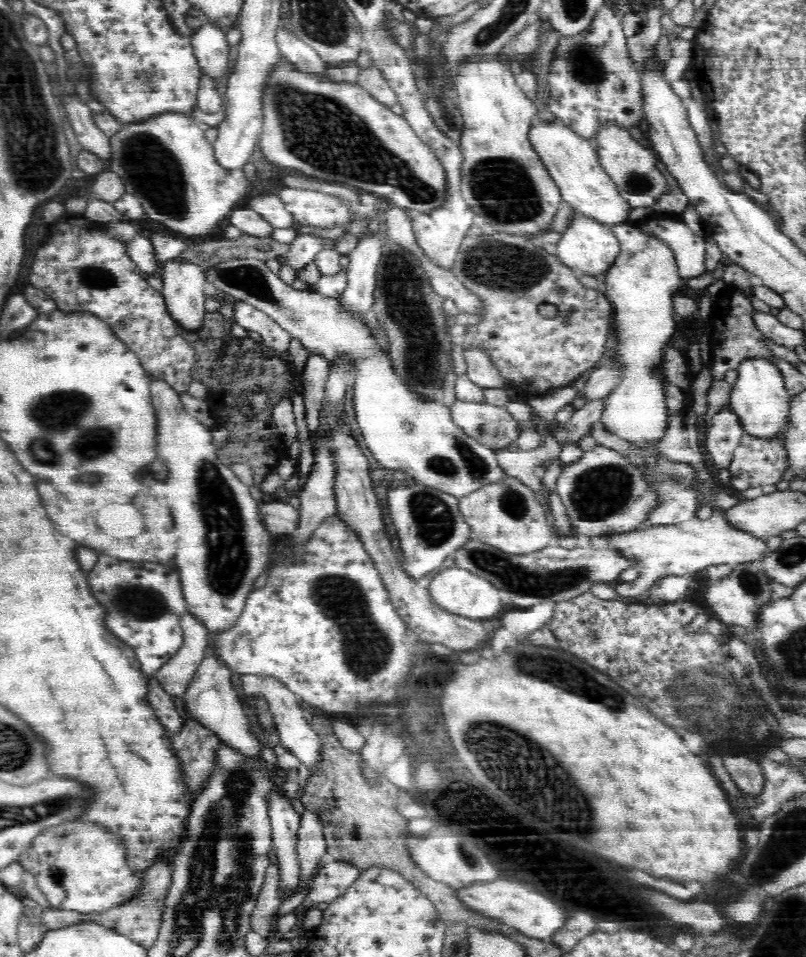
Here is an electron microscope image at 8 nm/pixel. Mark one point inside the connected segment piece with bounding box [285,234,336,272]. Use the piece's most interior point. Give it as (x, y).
(304, 248)

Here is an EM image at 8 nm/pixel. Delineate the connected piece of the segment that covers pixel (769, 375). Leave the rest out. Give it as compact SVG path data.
M749 358L737 370L737 379L733 382L729 405L738 416L744 432L752 437L770 440L780 437L789 423L790 393L782 380L778 367L766 358Z

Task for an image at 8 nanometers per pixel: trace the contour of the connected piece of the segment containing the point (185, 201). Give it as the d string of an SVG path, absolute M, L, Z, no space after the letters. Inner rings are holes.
M159 114L158 118L150 117L150 122L135 122L134 126L123 126L114 136L110 137L110 144L112 150L111 159L108 162L107 169L115 172L122 177L126 192L133 194L142 205L144 209L144 216L148 216L150 220L156 220L156 222L162 222L166 228L170 228L172 232L180 234L180 236L206 236L206 234L212 234L216 228L218 228L218 222L222 218L228 216L228 212L232 211L232 208L236 206L236 202L244 196L244 192L248 190L249 184L246 179L246 173L242 169L230 170L221 166L217 162L213 145L206 139L204 131L202 131L197 124L195 117L186 118L186 114Z

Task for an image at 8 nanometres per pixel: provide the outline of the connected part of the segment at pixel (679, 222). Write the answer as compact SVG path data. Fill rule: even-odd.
M654 210L635 223L639 232L661 240L674 253L680 278L690 279L705 272L705 236L695 234L681 218Z

